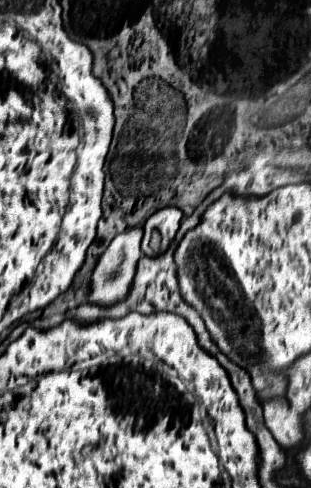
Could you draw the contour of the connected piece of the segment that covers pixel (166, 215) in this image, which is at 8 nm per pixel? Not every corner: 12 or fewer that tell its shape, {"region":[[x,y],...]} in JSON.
{"region":[[170,206],[144,224],[142,254],[164,254],[180,228],[182,210]]}

